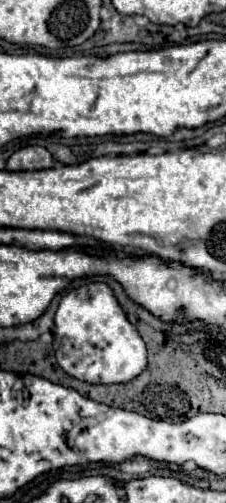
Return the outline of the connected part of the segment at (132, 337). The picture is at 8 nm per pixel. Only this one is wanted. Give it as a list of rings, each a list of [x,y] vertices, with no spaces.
[[[101,282],[67,292],[55,314],[57,364],[77,380],[89,384],[121,384],[137,378],[147,366],[147,350],[139,332],[129,324],[111,288]]]

